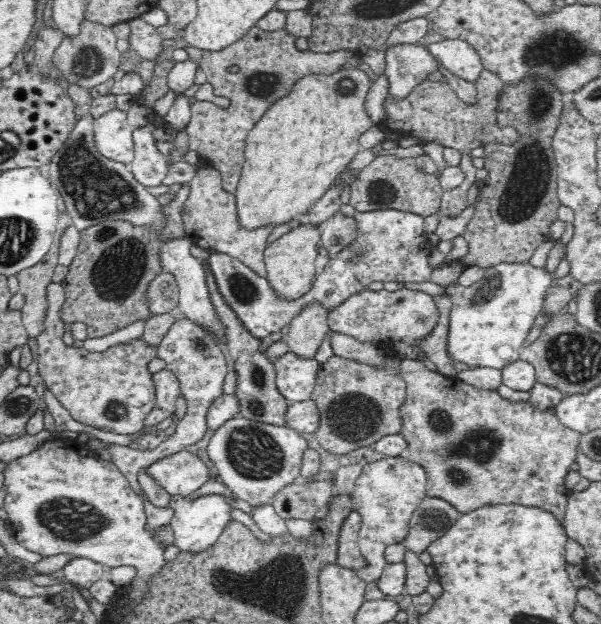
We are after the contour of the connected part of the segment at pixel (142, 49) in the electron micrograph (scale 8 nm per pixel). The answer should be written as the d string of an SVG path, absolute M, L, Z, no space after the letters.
M141 16L127 21L131 24L131 49L147 61L157 62L163 55L163 38L157 28L145 23Z

